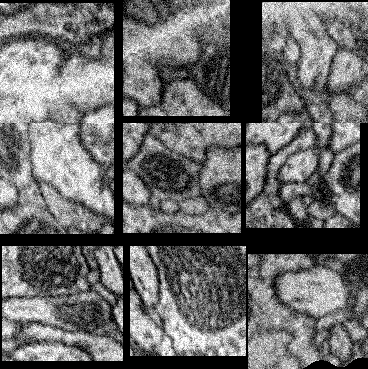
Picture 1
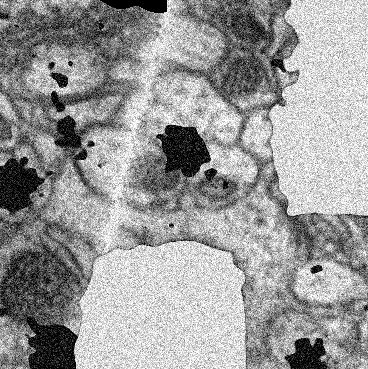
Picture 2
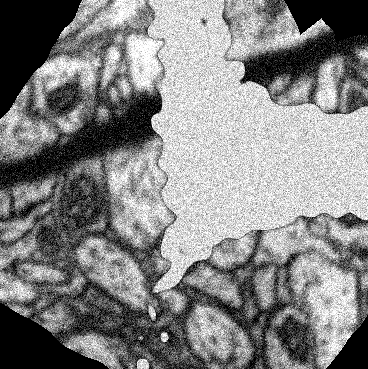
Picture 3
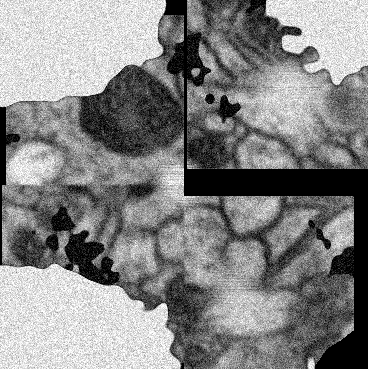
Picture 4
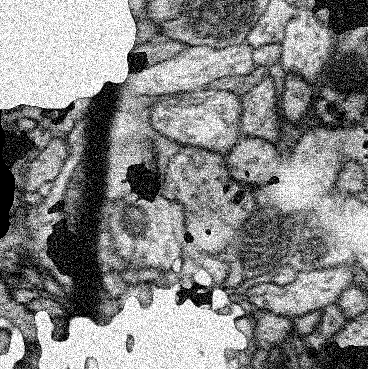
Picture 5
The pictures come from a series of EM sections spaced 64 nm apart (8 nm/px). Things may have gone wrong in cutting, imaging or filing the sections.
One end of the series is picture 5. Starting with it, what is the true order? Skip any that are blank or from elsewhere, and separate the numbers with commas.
5, 1, 4, 3, 2

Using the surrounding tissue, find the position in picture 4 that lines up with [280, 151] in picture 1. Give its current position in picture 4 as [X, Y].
[111, 239]

